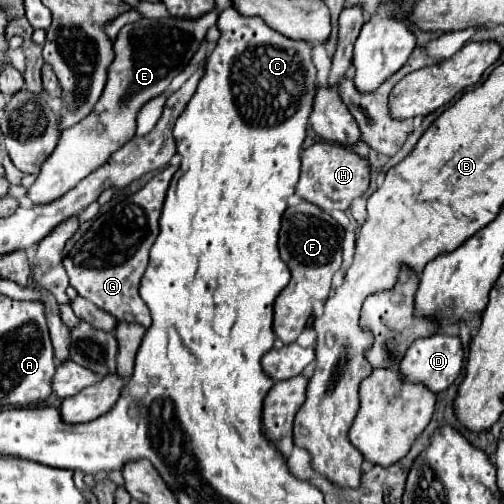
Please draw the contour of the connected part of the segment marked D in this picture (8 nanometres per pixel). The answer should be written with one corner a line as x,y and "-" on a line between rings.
433,334
427,338
419,338
411,344
411,348
407,350
407,356
401,360
399,370
407,382
423,382
433,392
441,392
441,390
447,390
459,378
463,370
463,360
465,360
465,350
459,336

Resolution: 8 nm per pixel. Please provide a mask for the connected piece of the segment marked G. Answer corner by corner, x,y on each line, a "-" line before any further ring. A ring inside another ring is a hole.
167,166
139,192
115,204
107,214
97,216
91,228
79,242
75,242
63,260
69,282
79,292
79,296
113,314
117,320
137,322
145,328
151,326
151,314
139,296
139,284
149,262
149,250
159,234
159,216
163,210
165,192
175,172
175,166

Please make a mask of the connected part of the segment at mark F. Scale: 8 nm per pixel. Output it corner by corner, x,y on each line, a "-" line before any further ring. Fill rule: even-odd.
301,202
285,210
279,232
279,252
291,270
291,282
275,300
273,320
273,332
283,340
283,344
295,342
307,326
315,302
325,302
329,298
333,274
341,266
341,244
343,228
315,204

